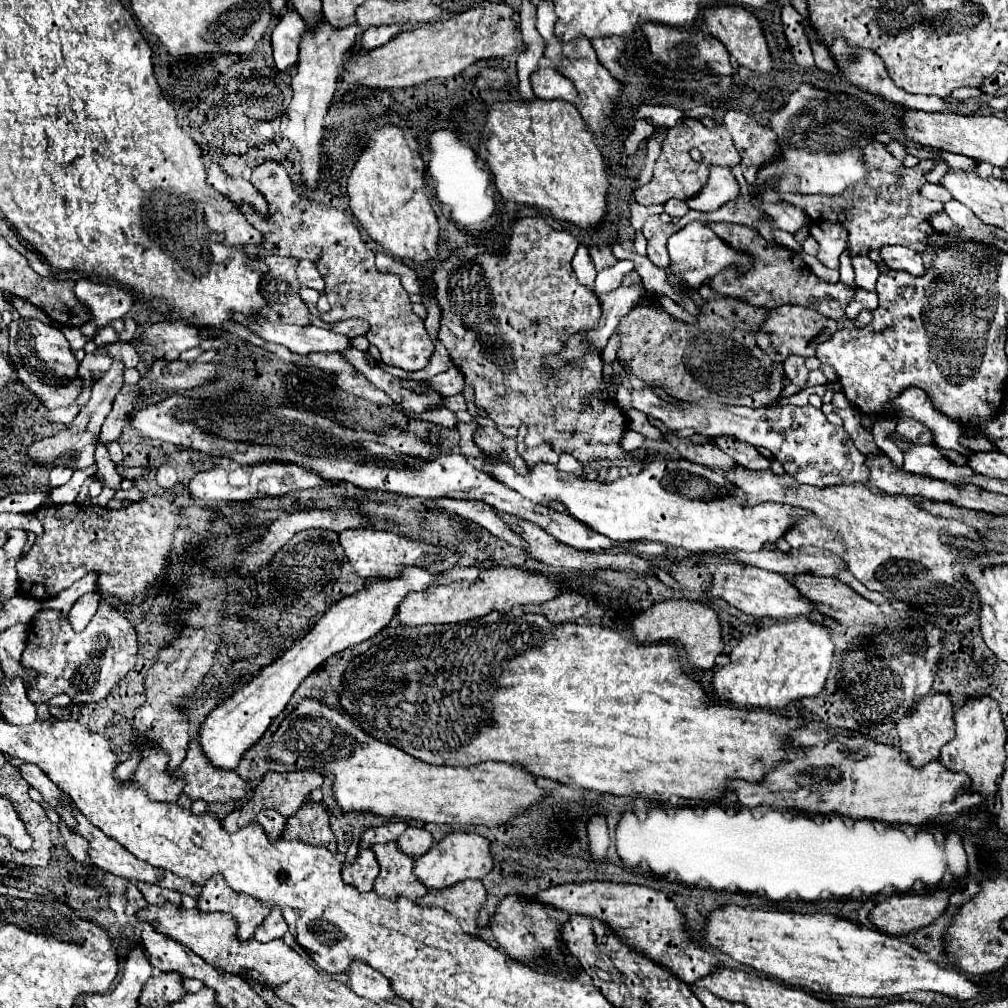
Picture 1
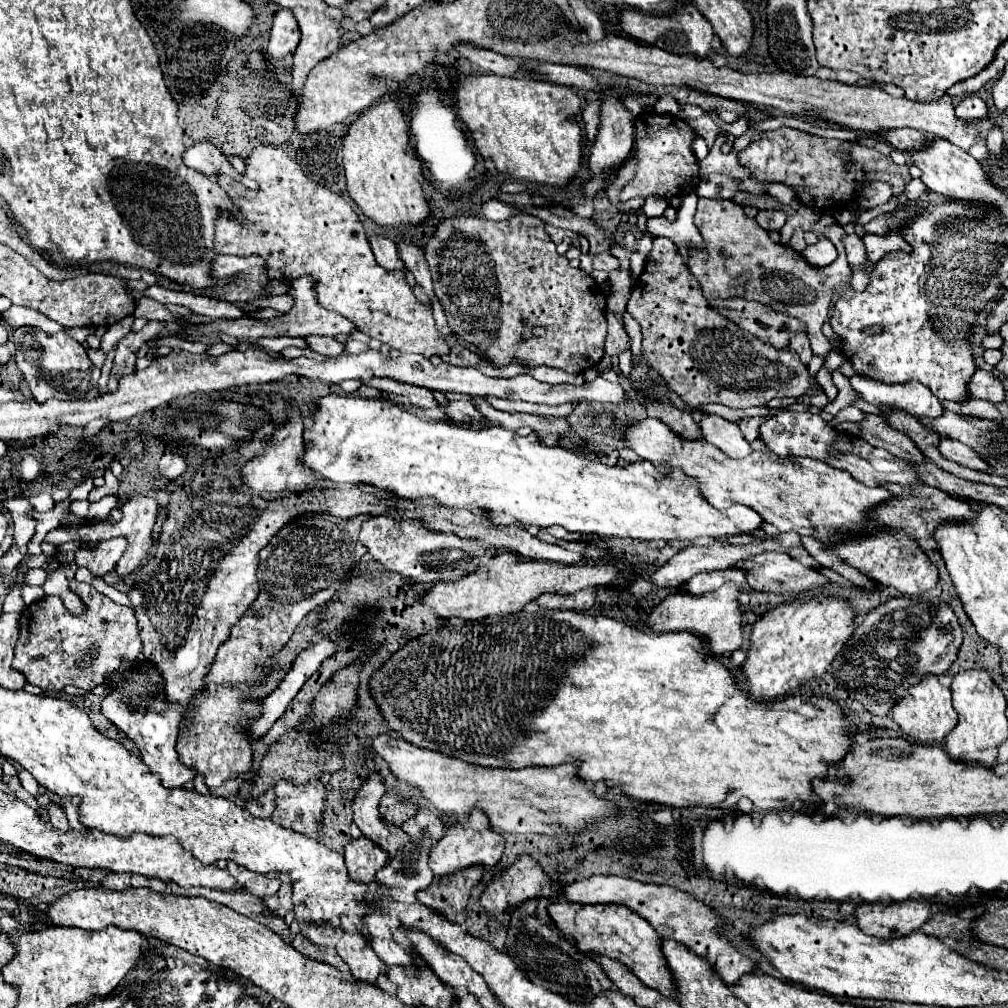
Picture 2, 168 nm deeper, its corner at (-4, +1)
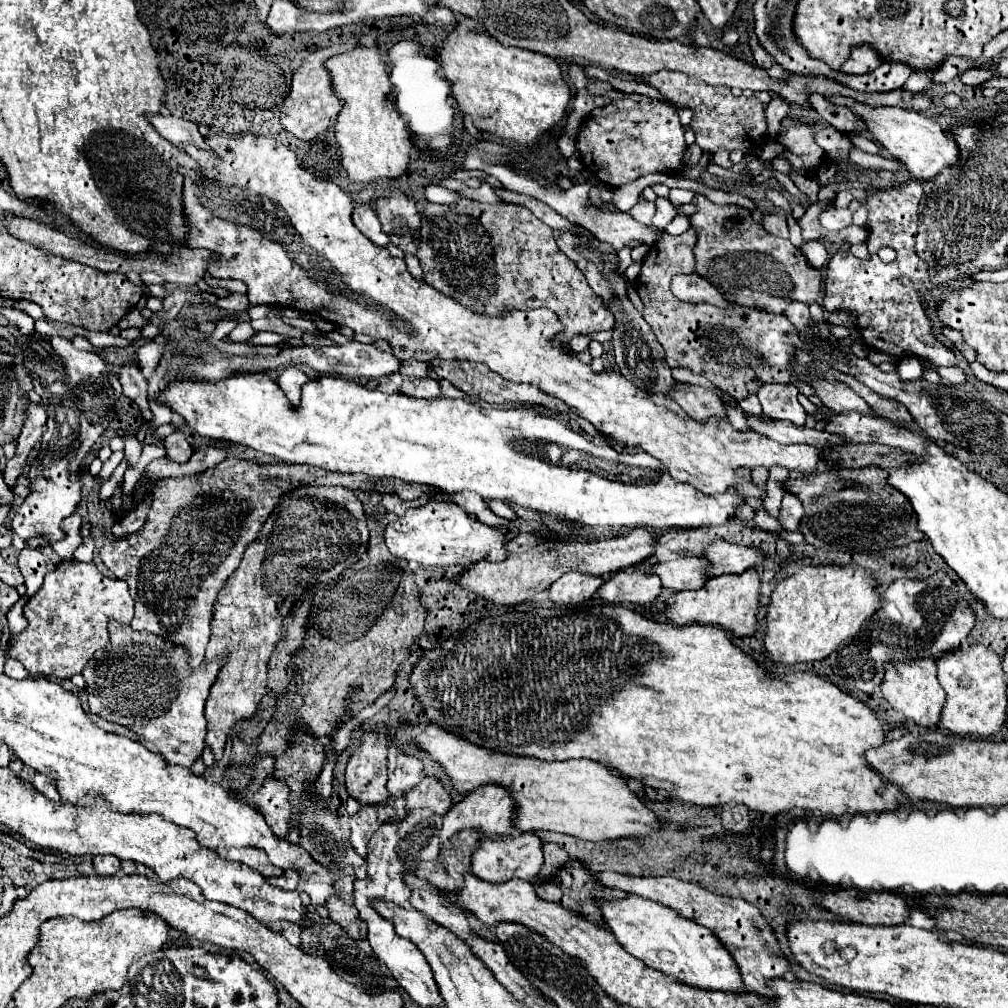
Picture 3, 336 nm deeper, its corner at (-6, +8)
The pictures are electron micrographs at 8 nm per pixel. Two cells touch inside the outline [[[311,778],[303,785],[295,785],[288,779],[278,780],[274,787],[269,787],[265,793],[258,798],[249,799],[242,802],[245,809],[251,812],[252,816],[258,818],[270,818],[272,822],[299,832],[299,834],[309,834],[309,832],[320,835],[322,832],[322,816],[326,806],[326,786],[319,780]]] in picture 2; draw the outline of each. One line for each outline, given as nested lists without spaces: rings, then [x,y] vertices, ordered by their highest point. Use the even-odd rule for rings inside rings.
[[[311,778],[303,785],[295,785],[288,779],[278,780],[274,786],[276,798],[270,816],[272,822],[299,834],[315,832],[320,835],[326,786],[319,779]]]
[[[269,787],[265,793],[258,798],[249,799],[242,802],[245,809],[251,812],[252,816],[258,818],[270,818],[275,808],[276,793],[274,787]]]

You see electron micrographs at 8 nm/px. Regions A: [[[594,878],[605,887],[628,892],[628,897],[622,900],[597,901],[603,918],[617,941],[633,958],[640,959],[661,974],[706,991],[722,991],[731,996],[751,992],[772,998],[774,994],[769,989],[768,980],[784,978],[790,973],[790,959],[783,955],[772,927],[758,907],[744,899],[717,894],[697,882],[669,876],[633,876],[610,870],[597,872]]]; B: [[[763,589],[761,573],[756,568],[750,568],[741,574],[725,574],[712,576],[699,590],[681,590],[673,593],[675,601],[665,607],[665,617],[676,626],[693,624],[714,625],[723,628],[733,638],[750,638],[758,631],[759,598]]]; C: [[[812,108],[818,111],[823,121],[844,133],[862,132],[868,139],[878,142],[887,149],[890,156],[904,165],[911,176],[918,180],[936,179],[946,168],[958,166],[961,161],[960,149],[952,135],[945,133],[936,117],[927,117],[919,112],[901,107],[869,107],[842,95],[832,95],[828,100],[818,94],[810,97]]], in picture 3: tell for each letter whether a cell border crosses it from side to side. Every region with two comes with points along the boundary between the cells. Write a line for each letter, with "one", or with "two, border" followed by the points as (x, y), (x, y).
A: two, border (628, 894), (660, 902), (683, 917), (704, 926), (733, 959), (746, 991)
B: one
C: two, border (827, 101), (847, 106), (858, 114), (866, 123), (866, 129), (862, 132)

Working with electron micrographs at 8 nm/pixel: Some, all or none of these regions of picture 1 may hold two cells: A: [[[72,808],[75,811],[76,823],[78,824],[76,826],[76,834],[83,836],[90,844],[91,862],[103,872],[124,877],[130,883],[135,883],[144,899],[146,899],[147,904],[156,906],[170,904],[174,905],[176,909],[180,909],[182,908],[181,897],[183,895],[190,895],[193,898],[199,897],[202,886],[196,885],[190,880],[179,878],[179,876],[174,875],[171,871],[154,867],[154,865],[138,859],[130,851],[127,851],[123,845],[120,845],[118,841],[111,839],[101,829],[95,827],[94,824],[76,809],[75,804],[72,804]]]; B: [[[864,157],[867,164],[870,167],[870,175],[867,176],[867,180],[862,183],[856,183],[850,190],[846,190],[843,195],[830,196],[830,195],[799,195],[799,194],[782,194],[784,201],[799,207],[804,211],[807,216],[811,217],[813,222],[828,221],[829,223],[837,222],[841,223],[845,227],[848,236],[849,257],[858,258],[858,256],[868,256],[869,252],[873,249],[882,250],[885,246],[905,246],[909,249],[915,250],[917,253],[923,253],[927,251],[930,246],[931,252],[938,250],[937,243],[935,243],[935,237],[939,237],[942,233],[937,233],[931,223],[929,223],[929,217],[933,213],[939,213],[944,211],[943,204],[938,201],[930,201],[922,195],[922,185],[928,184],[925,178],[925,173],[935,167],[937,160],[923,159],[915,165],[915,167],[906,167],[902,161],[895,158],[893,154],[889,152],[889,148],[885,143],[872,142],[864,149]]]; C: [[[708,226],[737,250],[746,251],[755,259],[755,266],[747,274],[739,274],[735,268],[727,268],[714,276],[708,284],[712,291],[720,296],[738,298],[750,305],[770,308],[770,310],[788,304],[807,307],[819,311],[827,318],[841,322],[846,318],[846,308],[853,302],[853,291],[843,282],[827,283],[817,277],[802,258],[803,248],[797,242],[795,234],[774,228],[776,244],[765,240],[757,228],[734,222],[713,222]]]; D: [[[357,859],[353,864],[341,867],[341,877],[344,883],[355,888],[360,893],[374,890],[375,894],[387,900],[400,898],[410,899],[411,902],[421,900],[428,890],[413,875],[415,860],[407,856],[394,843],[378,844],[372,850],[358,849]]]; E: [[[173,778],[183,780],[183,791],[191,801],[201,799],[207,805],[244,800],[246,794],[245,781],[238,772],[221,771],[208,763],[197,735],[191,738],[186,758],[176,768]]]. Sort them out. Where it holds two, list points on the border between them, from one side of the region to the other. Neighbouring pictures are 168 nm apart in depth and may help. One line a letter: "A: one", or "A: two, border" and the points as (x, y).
A: two, border (135, 883), (137, 881), (151, 882), (177, 890), (182, 895)
B: one
C: two, border (776, 244), (789, 248), (801, 254)
D: two, border (372, 849), (379, 865), (378, 875), (373, 881), (374, 889)
E: one

